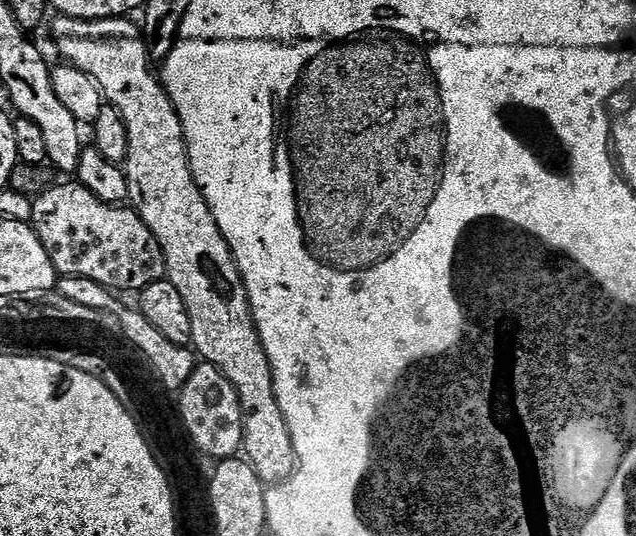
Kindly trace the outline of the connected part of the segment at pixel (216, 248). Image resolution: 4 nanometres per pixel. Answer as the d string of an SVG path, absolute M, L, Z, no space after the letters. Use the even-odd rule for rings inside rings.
M58 17L55 20L54 35L58 38L59 53L66 58L63 60L95 79L105 102L122 114L122 120L128 129L128 157L124 170L130 190L129 202L157 237L166 258L168 281L176 285L176 289L180 289L180 297L184 297L188 305L188 313L192 317L193 350L205 362L222 371L224 377L228 377L228 381L232 381L232 385L238 390L238 400L242 406L242 447L245 458L256 469L263 484L283 483L294 474L298 458L286 418L274 396L274 374L254 324L250 298L246 296L246 283L238 272L238 260L230 252L228 241L218 228L214 214L210 212L210 205L202 196L201 187L194 180L194 172L190 170L190 157L186 154L182 118L156 71L154 75L150 68L152 60L143 32L139 24L137 27L136 24L129 23L131 20L126 17L92 20Z

